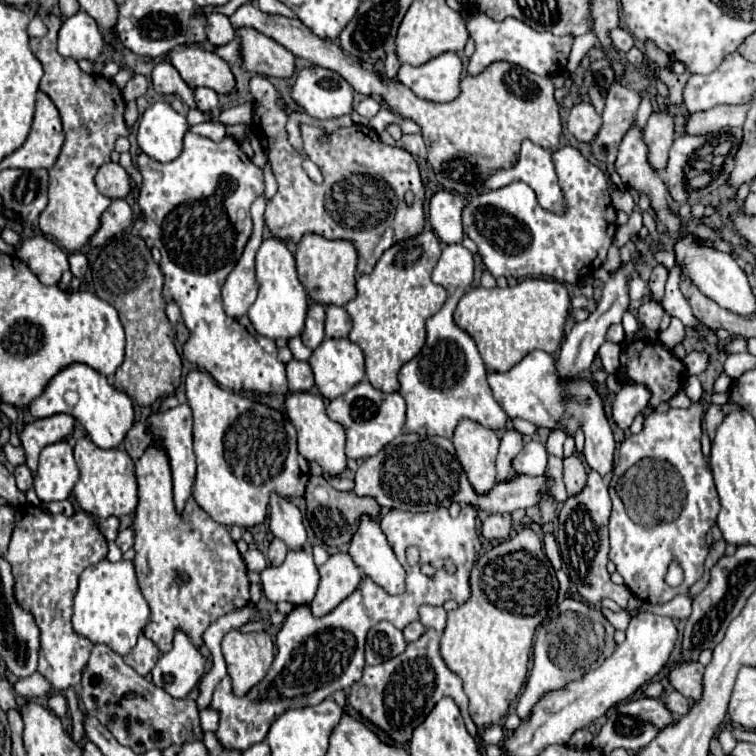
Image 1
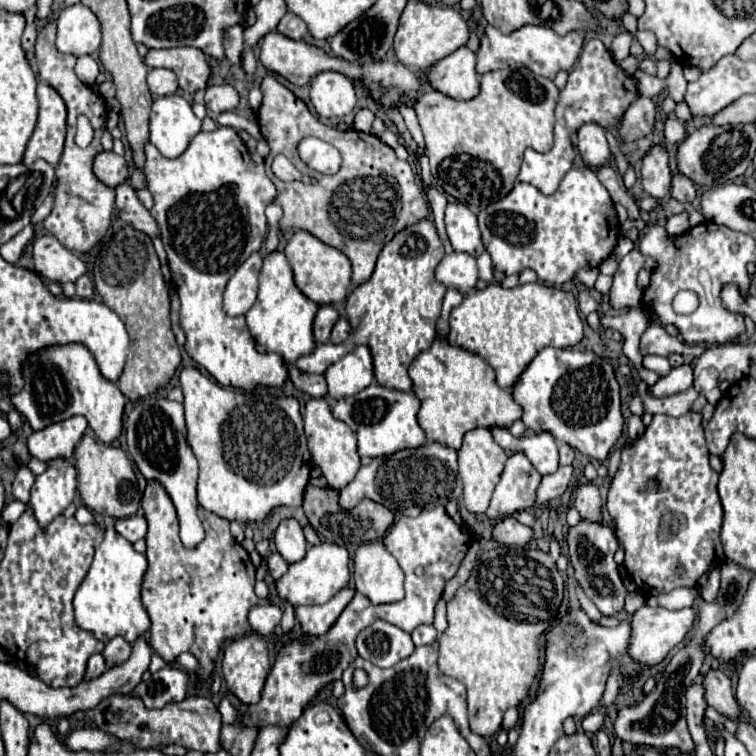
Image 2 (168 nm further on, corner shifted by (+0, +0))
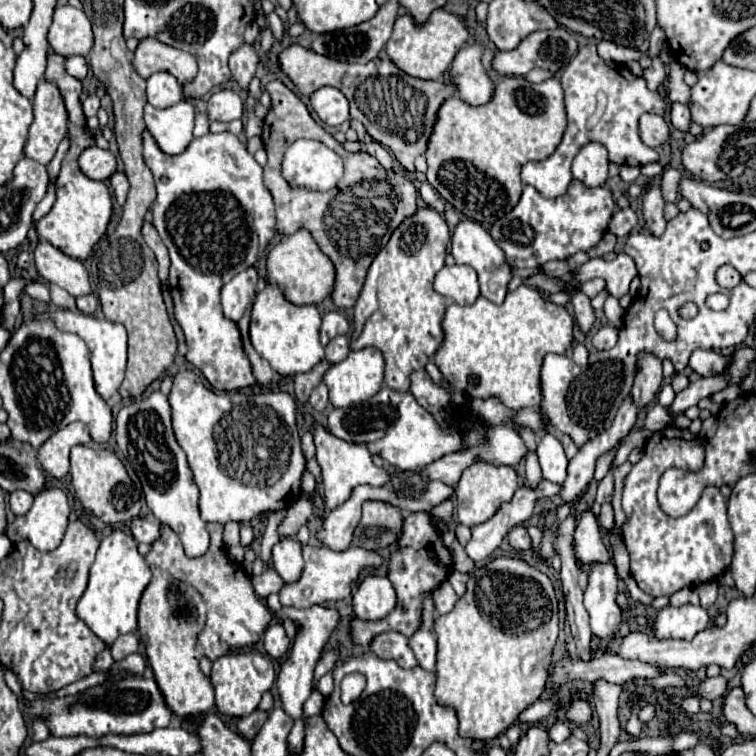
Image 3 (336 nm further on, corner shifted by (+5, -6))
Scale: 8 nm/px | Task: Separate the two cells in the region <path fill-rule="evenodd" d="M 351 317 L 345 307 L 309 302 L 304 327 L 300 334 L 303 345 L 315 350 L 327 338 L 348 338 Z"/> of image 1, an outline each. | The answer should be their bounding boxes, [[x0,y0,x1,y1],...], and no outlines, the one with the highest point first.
[[300,302,326,350],[324,304,351,338]]

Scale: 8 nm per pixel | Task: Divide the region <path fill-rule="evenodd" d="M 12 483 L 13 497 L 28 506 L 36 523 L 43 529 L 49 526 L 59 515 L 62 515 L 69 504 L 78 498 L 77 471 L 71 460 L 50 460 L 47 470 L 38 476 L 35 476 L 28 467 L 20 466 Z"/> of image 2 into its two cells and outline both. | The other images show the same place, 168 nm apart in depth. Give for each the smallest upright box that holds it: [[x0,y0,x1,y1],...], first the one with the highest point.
[[27,459,78,528],[13,466,36,502]]

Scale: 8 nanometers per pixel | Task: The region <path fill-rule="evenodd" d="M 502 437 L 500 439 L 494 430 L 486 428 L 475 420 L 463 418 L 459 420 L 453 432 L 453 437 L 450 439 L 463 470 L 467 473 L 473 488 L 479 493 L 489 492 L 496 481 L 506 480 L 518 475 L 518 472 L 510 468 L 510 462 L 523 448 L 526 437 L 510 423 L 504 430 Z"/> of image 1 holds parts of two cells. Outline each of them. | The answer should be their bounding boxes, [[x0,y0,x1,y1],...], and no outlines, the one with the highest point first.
[[450,418,499,493],[496,424,526,481]]

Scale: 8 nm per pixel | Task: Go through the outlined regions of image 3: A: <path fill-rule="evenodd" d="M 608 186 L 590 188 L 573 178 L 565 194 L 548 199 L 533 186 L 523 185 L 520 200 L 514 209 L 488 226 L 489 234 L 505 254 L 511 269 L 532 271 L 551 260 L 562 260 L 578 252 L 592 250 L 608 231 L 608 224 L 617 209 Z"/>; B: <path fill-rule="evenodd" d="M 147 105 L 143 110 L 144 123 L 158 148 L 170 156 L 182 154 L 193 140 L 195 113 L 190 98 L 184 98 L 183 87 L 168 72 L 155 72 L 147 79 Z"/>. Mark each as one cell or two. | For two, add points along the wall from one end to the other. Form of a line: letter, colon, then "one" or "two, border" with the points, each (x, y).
A: one
B: two, border (184, 98), (163, 108), (156, 107), (149, 102), (147, 103)

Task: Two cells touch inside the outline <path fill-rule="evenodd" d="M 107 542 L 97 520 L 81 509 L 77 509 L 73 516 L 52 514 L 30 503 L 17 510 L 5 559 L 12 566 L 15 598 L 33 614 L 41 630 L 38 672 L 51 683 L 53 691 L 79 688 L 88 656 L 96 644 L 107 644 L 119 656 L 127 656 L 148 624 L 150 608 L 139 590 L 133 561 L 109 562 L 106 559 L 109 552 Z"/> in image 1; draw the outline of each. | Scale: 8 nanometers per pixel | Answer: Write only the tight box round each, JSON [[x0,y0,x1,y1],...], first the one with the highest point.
[[5,503,107,691],[72,559,150,657]]

